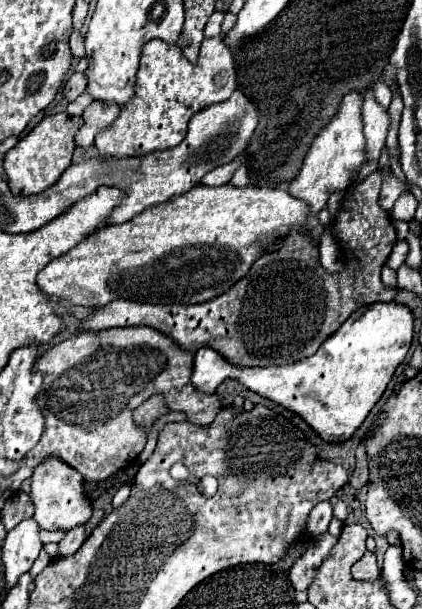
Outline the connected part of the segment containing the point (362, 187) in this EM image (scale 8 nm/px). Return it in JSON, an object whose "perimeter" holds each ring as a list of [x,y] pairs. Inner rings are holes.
{"perimeter":[[[372,172],[362,184],[352,186],[346,190],[342,208],[334,220],[334,238],[342,250],[352,252],[360,260],[360,268],[356,272],[344,268],[340,274],[328,274],[320,266],[318,260],[318,240],[324,230],[324,226],[318,222],[316,216],[308,220],[308,230],[314,236],[314,240],[306,240],[300,232],[292,232],[290,238],[282,242],[282,248],[276,252],[262,254],[250,268],[250,272],[230,288],[230,292],[224,292],[218,296],[218,300],[210,300],[210,304],[142,304],[134,300],[112,300],[104,308],[96,310],[88,320],[84,320],[84,330],[104,330],[104,328],[116,328],[116,326],[150,326],[158,332],[164,332],[168,338],[172,338],[184,352],[196,354],[200,348],[208,346],[220,352],[226,360],[238,364],[238,366],[280,366],[280,364],[292,364],[302,358],[308,358],[316,354],[320,344],[336,330],[340,324],[360,306],[374,304],[374,302],[392,302],[394,300],[394,288],[388,288],[380,280],[380,270],[386,262],[386,258],[392,252],[392,246],[396,242],[394,226],[390,224],[390,218],[382,208],[378,206],[378,188],[380,188],[380,176],[378,172]]]}

